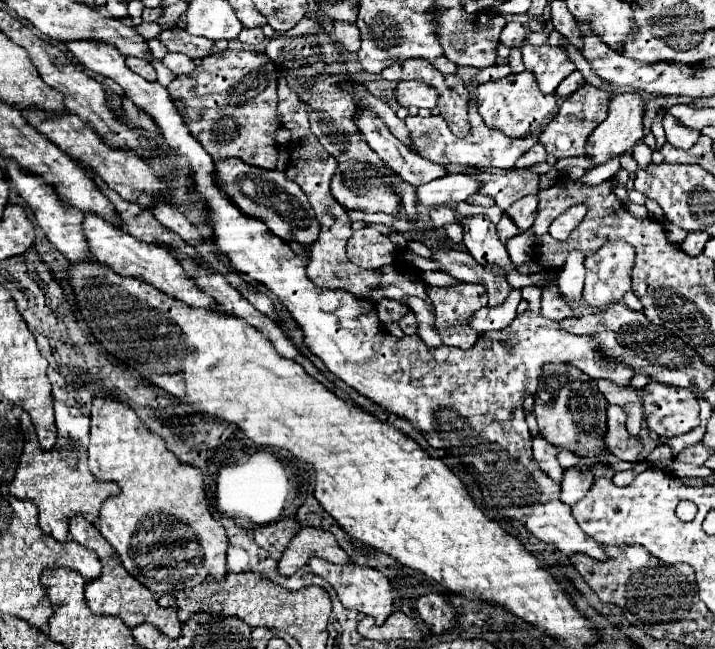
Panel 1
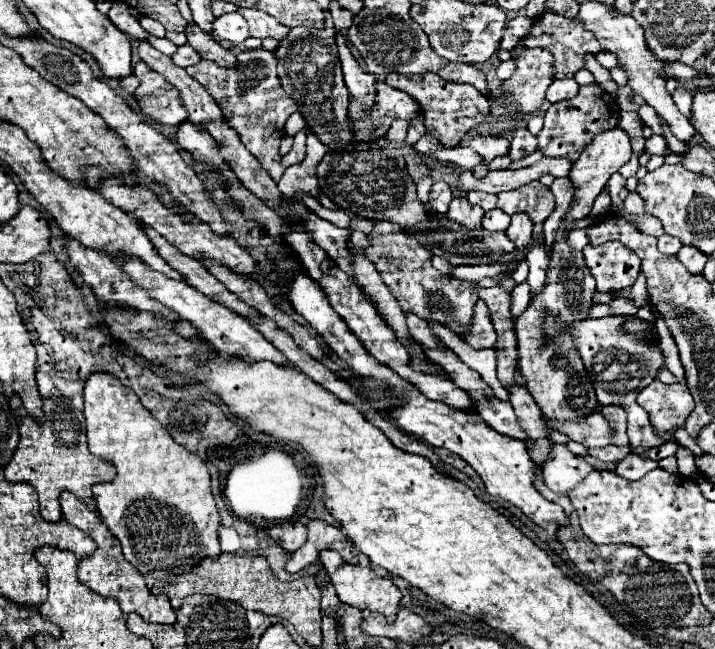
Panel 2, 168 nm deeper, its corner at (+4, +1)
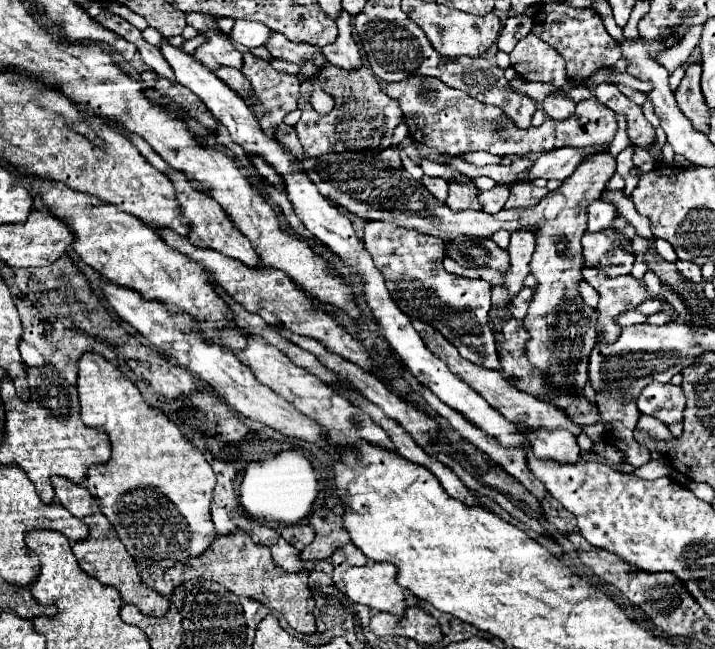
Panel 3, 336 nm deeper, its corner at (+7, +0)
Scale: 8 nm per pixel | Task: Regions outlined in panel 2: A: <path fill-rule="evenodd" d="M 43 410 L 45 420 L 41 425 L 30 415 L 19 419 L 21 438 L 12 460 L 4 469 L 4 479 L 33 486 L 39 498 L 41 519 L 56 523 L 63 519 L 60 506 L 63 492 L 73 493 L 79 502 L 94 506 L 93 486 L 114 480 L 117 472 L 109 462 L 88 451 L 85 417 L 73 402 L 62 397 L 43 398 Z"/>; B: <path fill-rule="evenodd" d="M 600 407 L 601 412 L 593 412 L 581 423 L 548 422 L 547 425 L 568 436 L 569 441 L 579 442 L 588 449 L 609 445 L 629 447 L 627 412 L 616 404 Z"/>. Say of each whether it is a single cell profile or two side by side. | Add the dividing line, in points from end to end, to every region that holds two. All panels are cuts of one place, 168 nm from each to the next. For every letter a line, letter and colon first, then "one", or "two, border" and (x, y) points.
A: one
B: two, border (600, 412), (609, 421), (613, 430), (613, 436), (610, 439), (611, 444)

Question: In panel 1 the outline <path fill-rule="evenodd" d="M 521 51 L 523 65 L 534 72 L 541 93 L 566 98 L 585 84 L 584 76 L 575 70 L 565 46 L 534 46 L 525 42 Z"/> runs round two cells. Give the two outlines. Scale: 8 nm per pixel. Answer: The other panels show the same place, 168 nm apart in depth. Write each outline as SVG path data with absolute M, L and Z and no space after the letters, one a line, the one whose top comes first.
M525 42L521 51L524 67L534 72L541 93L548 96L555 94L558 84L575 70L565 46L534 46Z
M574 70L573 73L568 75L568 78L562 80L560 84L558 84L558 87L556 87L555 90L555 96L558 95L558 97L566 98L580 89L582 84L585 84L584 76L580 71Z

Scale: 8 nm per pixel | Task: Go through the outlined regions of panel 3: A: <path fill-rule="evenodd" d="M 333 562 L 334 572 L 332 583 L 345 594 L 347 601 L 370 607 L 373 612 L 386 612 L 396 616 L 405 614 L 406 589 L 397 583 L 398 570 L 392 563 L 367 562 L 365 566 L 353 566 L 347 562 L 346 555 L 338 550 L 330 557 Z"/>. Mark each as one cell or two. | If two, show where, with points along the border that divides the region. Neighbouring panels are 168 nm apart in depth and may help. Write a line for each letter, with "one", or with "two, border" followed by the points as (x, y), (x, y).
A: one

